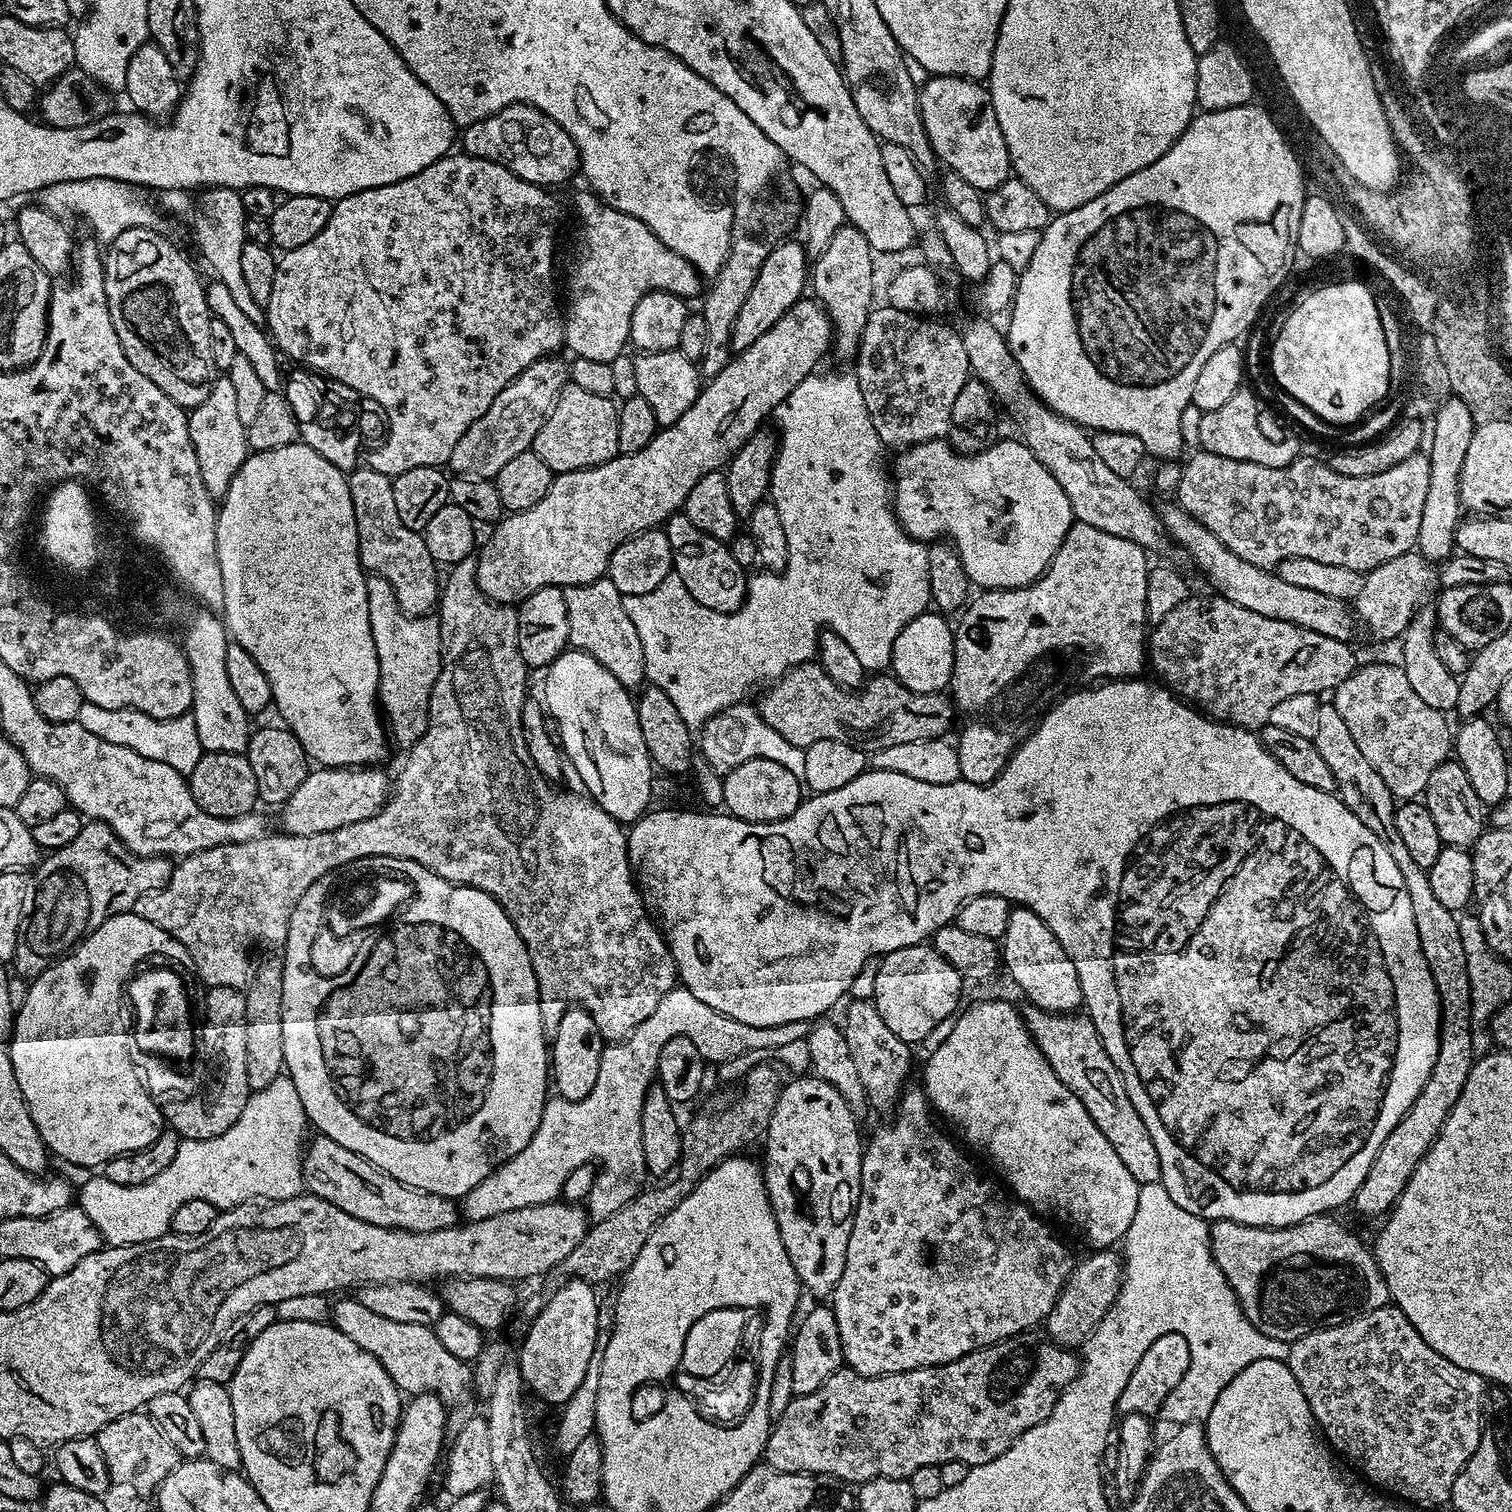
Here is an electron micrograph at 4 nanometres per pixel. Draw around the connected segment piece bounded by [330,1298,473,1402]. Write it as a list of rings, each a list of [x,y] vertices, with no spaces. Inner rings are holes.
[[[355,1298],[338,1301],[332,1308],[330,1322],[366,1350],[366,1354],[374,1354],[401,1393],[431,1394],[445,1402],[455,1402],[467,1397],[473,1387],[473,1369],[465,1361],[454,1358],[432,1328],[410,1326],[410,1322],[390,1322],[390,1318],[381,1318],[366,1310]]]

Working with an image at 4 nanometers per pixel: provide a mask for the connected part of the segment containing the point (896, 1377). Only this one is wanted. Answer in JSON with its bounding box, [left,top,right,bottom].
[763,1334,1081,1486]

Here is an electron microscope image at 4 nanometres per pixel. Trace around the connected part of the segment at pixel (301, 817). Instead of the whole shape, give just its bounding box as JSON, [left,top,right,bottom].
[279,766,390,836]

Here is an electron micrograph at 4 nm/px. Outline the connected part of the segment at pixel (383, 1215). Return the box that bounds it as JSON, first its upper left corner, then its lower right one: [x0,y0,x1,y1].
[303,1134,458,1232]

